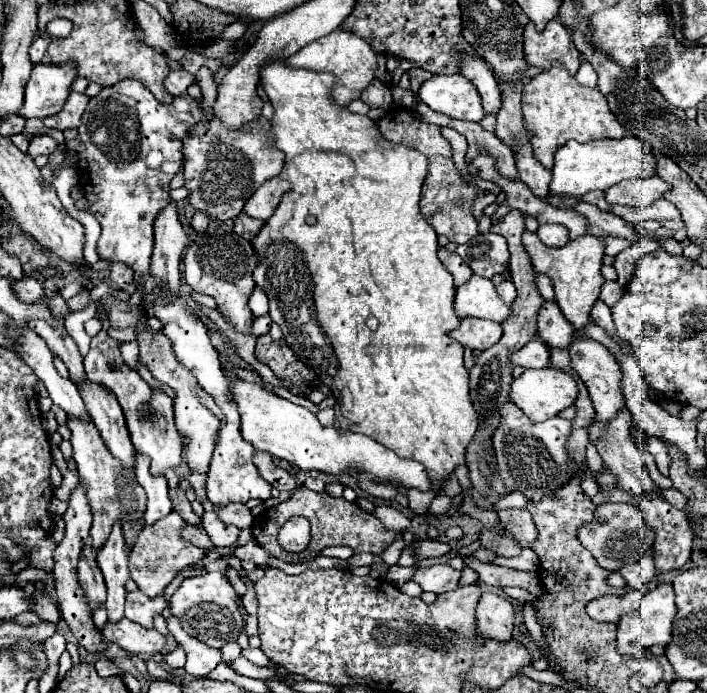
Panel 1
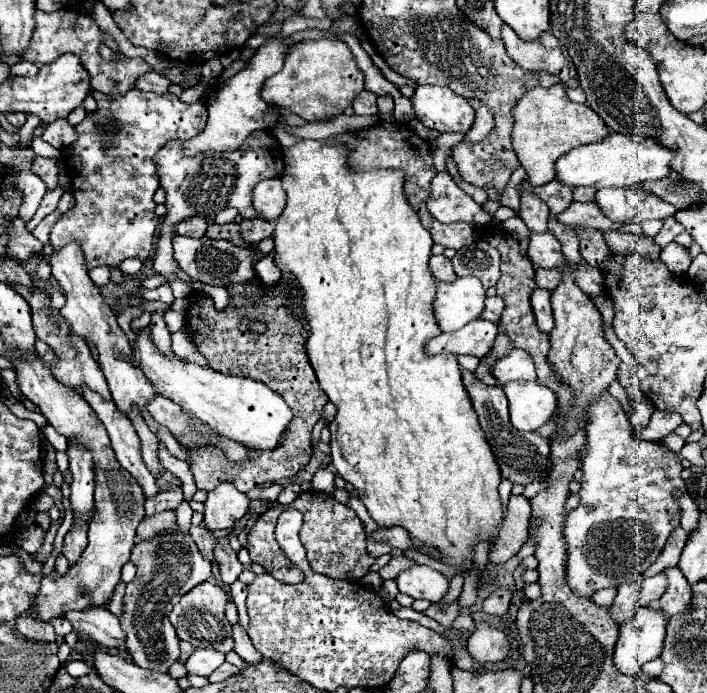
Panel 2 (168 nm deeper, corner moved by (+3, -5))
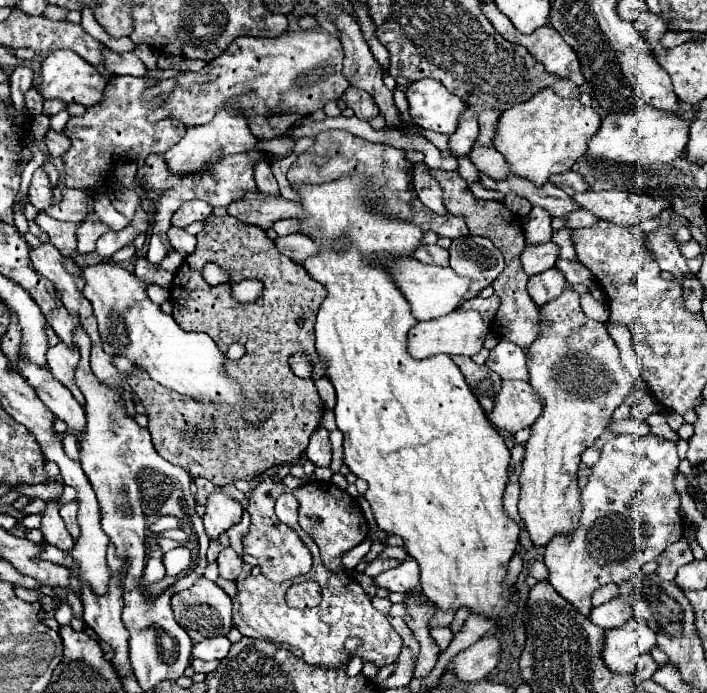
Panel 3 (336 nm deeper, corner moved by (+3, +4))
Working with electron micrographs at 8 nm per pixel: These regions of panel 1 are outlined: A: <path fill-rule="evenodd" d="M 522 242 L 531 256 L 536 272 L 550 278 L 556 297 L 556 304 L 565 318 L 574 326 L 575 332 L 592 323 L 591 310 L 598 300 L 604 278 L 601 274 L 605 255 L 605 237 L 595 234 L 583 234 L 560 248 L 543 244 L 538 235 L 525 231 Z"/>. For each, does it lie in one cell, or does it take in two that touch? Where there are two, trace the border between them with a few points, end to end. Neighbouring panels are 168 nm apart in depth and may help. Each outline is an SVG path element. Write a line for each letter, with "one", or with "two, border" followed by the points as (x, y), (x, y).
A: one

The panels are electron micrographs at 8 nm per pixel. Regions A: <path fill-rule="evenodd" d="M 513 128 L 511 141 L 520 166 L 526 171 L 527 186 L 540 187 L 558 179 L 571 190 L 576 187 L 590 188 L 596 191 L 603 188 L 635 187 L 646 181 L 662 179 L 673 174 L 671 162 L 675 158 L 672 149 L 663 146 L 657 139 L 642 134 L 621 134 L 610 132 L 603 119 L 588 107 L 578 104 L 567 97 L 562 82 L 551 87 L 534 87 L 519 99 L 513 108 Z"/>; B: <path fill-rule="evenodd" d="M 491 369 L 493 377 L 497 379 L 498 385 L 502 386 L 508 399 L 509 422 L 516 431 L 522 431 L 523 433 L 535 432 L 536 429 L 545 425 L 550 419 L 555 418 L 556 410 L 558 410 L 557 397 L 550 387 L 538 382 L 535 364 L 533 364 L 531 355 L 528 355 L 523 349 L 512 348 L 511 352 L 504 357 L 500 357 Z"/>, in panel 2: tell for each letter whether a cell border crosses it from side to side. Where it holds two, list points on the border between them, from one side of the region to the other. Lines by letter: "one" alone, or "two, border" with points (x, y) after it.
A: two, border (610, 133), (596, 142), (582, 144), (571, 148), (563, 154), (555, 162), (556, 178)
B: two, border (537, 381), (518, 379), (511, 380), (502, 386)

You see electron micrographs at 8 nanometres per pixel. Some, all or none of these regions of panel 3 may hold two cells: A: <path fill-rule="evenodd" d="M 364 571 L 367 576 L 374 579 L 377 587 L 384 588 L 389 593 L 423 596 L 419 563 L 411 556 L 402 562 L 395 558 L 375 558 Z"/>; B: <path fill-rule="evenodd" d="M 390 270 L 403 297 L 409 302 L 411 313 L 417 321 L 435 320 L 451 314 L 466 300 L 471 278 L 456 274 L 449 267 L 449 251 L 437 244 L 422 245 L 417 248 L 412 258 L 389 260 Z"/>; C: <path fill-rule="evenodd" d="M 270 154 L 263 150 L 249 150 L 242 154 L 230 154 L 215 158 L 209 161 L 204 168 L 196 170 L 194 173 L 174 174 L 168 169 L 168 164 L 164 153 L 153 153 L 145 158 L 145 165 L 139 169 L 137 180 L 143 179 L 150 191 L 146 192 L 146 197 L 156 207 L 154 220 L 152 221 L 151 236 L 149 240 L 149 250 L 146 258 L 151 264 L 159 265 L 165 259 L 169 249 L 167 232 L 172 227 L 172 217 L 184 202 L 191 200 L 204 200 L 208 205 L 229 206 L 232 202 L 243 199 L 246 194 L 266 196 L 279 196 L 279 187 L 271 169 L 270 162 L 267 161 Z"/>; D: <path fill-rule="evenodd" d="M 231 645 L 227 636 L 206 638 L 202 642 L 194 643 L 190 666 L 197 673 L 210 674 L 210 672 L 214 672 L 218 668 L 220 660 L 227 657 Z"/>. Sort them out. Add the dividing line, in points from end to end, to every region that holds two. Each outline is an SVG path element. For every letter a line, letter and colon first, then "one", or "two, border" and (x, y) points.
A: two, border (400, 563), (382, 571), (373, 578)
B: two, border (412, 258), (415, 257), (424, 263), (448, 267)
C: two, border (266, 161), (259, 161), (253, 169), (254, 183), (258, 192)
D: two, border (192, 658), (196, 657), (204, 660), (217, 659), (219, 661)

